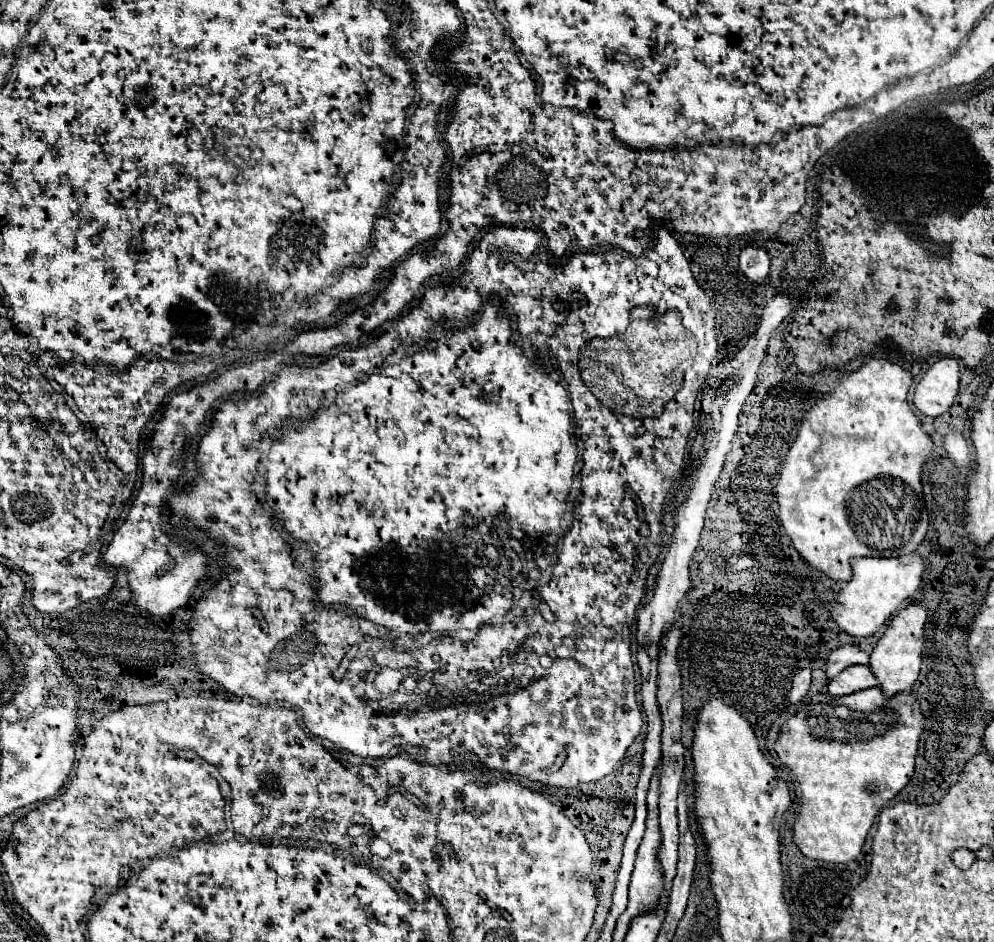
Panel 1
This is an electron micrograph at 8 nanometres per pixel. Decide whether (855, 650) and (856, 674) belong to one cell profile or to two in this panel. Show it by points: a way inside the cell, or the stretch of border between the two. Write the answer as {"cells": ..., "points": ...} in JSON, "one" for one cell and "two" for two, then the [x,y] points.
{"cells":"two","points":[[827,681],[836,677],[843,669],[851,665],[863,664],[869,666]]}

